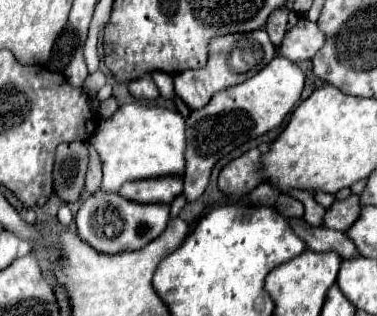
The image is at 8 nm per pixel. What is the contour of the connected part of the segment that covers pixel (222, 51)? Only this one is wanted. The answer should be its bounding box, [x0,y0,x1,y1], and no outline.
[174,29,276,109]

